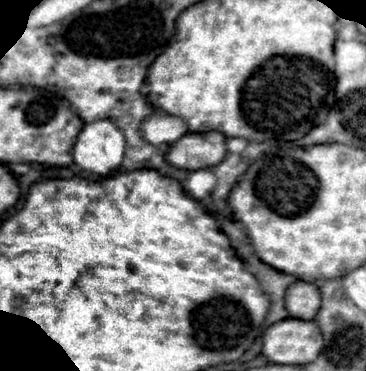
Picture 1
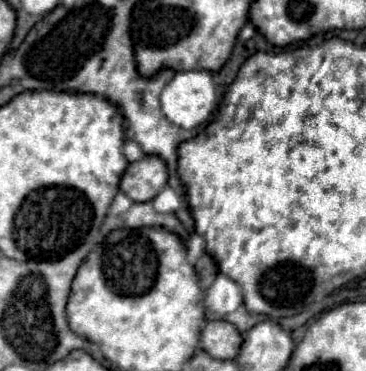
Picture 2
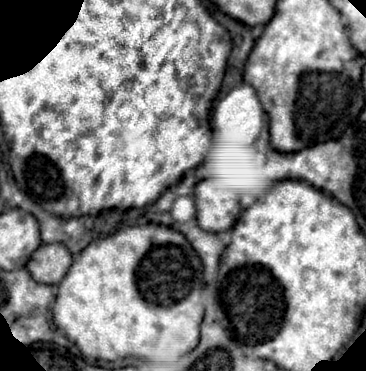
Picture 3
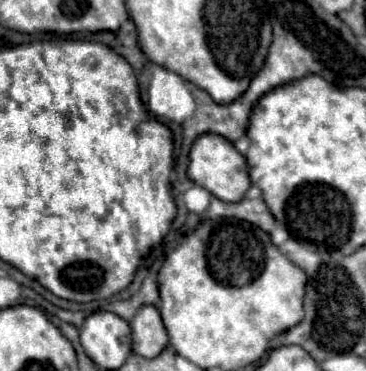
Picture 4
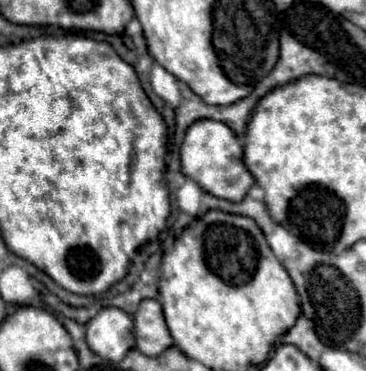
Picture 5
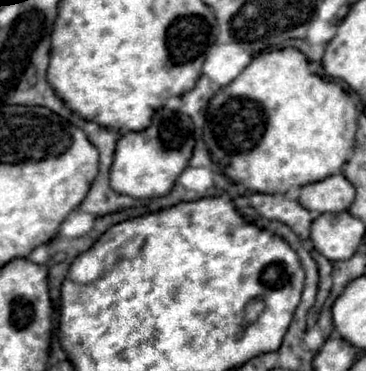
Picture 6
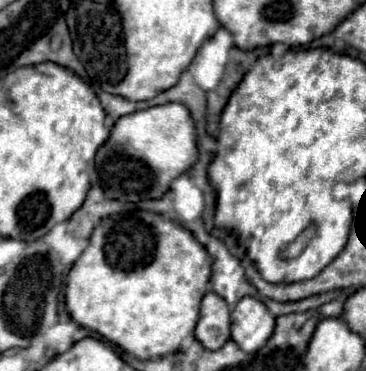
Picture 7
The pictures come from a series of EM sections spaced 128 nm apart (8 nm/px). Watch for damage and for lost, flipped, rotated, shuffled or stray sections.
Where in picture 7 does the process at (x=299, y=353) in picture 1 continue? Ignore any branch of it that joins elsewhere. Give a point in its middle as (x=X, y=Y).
(x=251, y=324)

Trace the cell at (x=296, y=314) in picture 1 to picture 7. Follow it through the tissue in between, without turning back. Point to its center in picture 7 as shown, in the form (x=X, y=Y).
(x=212, y=331)

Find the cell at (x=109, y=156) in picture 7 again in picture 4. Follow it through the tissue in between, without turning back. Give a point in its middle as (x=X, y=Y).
(x=213, y=163)

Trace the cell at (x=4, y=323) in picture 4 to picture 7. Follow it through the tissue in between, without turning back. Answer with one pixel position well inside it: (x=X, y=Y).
(x=335, y=352)

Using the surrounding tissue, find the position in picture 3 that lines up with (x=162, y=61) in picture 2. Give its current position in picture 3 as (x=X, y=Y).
(x=287, y=114)

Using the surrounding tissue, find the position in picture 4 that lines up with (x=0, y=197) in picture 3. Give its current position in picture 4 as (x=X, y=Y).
(x=64, y=325)

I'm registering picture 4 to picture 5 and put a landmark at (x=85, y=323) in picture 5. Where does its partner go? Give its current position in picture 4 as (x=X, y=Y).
(x=82, y=323)

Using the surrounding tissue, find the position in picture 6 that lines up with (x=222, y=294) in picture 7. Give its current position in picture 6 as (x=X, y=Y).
(x=296, y=206)

